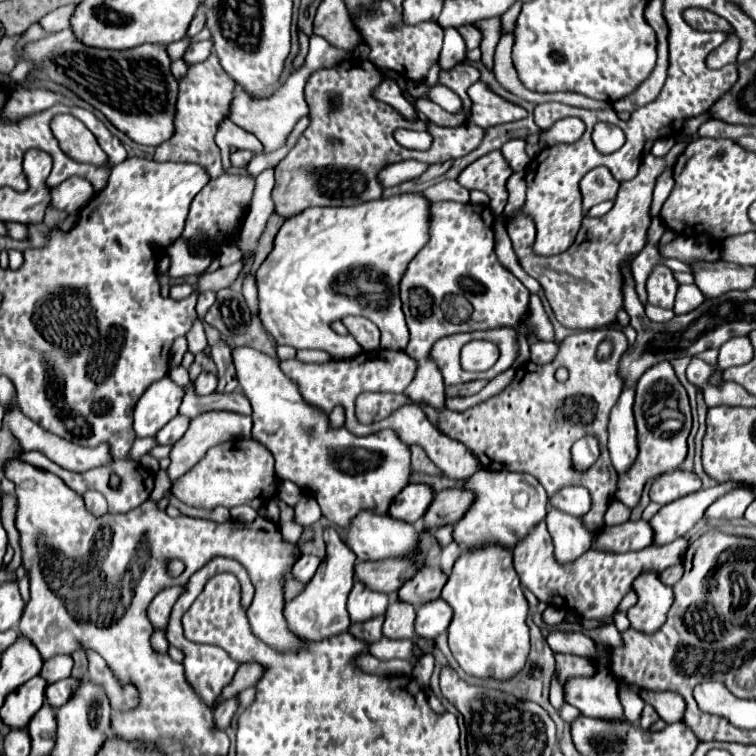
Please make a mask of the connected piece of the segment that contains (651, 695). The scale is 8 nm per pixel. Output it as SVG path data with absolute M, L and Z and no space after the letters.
M641 690L641 698L651 704L665 722L679 722L685 714L685 700L677 692L649 692Z

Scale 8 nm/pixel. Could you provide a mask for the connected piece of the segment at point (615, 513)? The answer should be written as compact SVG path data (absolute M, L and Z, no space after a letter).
M613 500L613 502L609 504L607 512L605 512L605 526L623 524L623 522L629 520L629 514L631 514L631 510L629 510L625 504L621 504L619 500Z

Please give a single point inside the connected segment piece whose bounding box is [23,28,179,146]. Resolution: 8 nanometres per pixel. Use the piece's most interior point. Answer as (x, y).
(134, 88)

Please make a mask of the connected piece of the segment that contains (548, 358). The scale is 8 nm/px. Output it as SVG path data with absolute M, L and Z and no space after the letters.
M539 340L539 344L531 344L531 362L535 362L535 364L553 362L555 354L557 354L557 342Z

